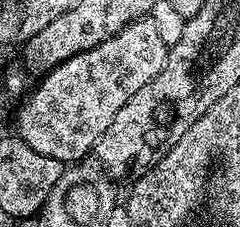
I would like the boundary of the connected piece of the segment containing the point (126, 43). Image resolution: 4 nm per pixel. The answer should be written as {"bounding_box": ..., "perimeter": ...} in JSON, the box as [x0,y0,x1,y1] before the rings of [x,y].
{"bounding_box":[20,18,169,162],"perimeter":[[[145,18],[127,24],[121,32],[106,38],[106,42],[82,54],[74,54],[74,58],[41,75],[40,85],[32,93],[27,93],[28,101],[20,108],[20,139],[38,150],[38,154],[46,154],[61,162],[79,162],[85,159],[95,149],[102,134],[106,134],[110,122],[114,122],[114,114],[118,114],[118,110],[122,110],[122,106],[126,106],[126,102],[130,102],[130,98],[134,98],[142,86],[158,78],[168,57],[169,47],[158,32],[155,19]]]}

